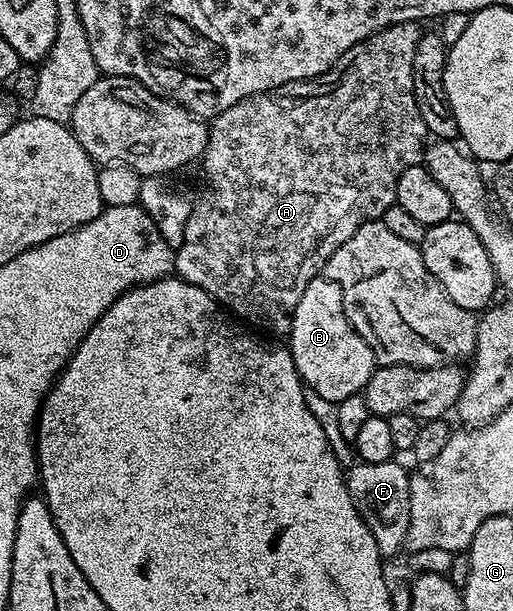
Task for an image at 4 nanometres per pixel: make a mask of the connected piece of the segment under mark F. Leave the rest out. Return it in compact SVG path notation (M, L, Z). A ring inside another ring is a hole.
M395 461L382 464L365 462L351 467L346 474L354 508L358 508L366 528L370 528L381 555L384 556L405 549L410 524L410 474L396 465Z

